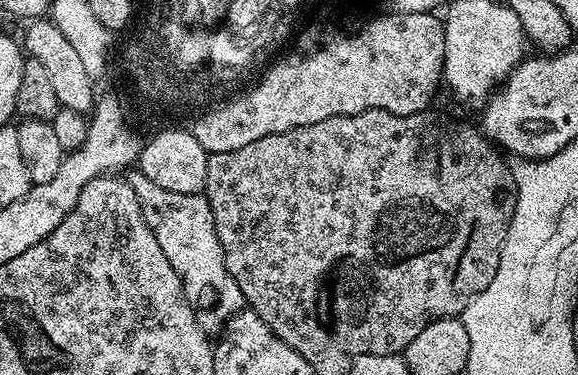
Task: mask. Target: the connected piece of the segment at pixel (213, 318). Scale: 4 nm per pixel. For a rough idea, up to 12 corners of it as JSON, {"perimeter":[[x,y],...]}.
{"perimeter":[[125,179],[209,335],[244,308],[206,196]]}

